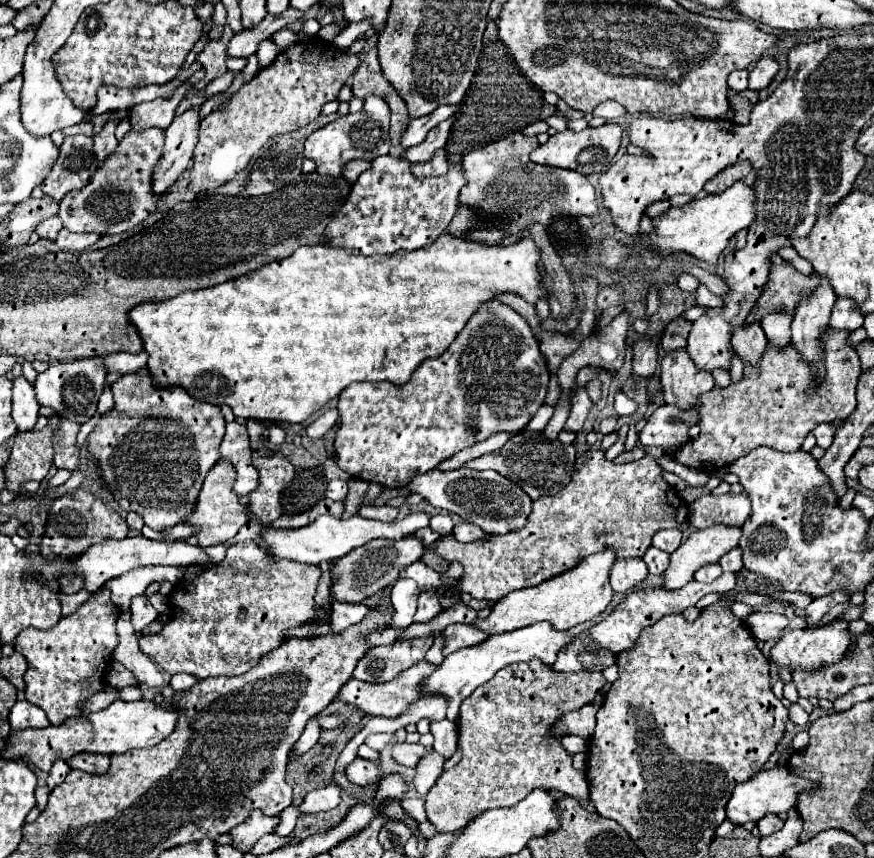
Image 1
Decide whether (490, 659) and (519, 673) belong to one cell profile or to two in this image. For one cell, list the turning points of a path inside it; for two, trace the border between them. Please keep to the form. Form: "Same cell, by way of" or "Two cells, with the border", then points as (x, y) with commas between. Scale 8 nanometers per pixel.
Two cells, with the border (481, 686), (486, 685), (487, 681), (490, 681), (495, 676), (495, 673), (498, 673), (502, 668), (507, 668), (515, 663), (540, 659), (546, 665)

